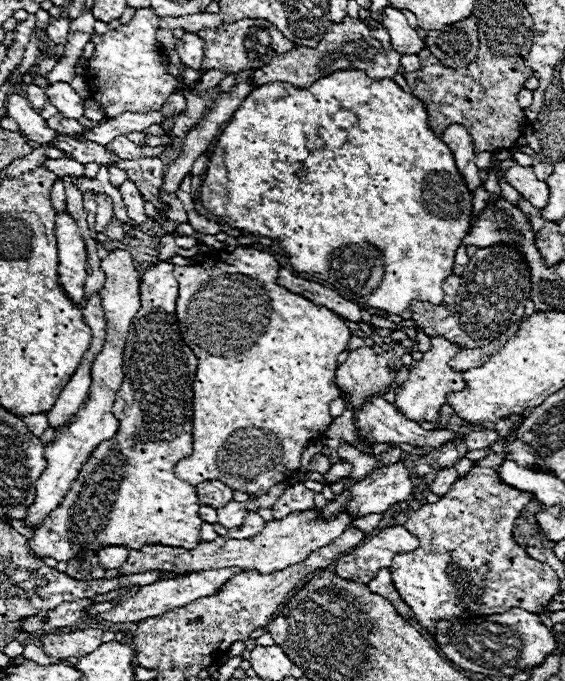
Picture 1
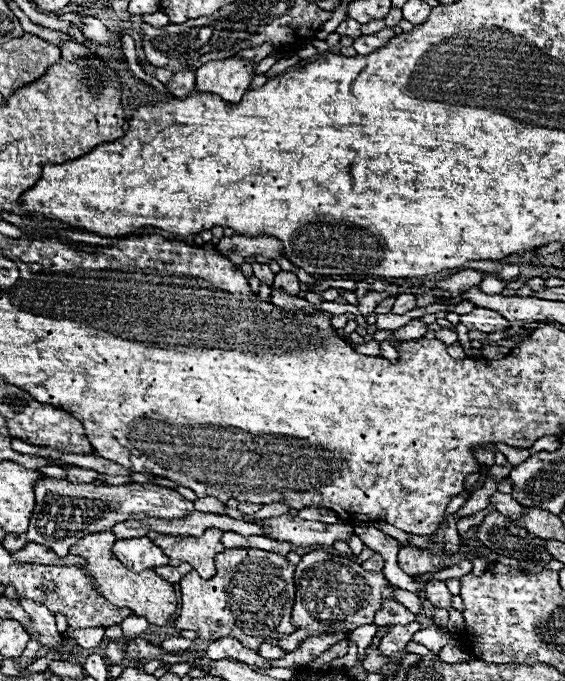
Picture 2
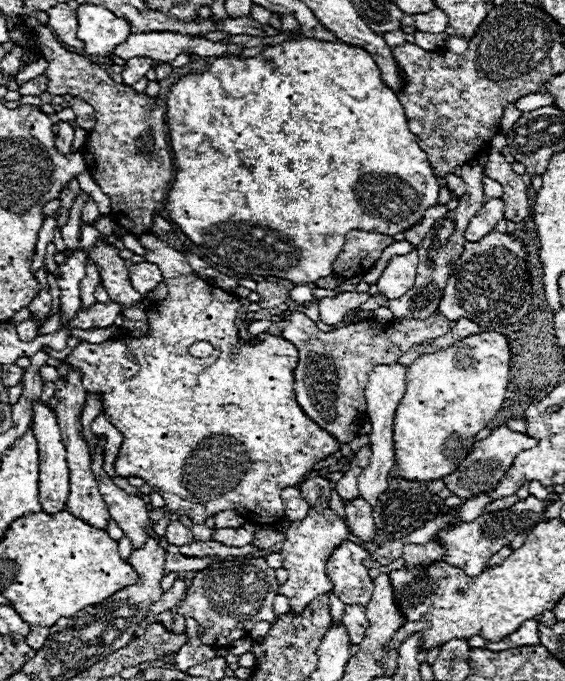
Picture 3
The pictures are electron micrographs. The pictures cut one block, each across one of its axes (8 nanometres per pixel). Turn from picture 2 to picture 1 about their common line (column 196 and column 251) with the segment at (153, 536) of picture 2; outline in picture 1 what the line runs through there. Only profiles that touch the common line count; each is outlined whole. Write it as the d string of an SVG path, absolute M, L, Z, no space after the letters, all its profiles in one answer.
M316 510L310 512L296 512L292 516L286 516L284 520L272 520L264 526L264 530L252 538L228 538L218 536L212 542L200 542L194 550L184 548L172 548L172 546L146 546L142 550L130 550L128 562L120 566L120 576L130 574L142 574L142 572L200 572L200 570L218 570L218 568L240 568L242 572L256 570L258 574L272 574L276 570L288 568L292 564L298 564L308 558L310 552L316 548L322 548L326 544L332 544L350 524L348 514L340 514L334 520L322 520L316 518Z

